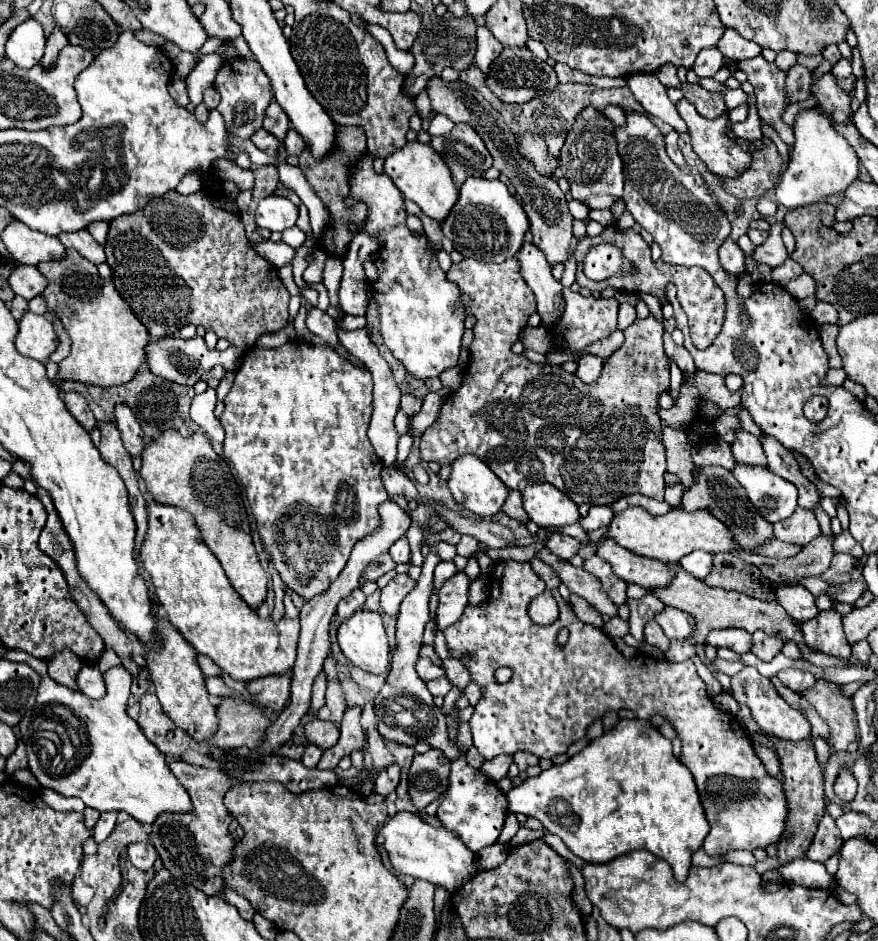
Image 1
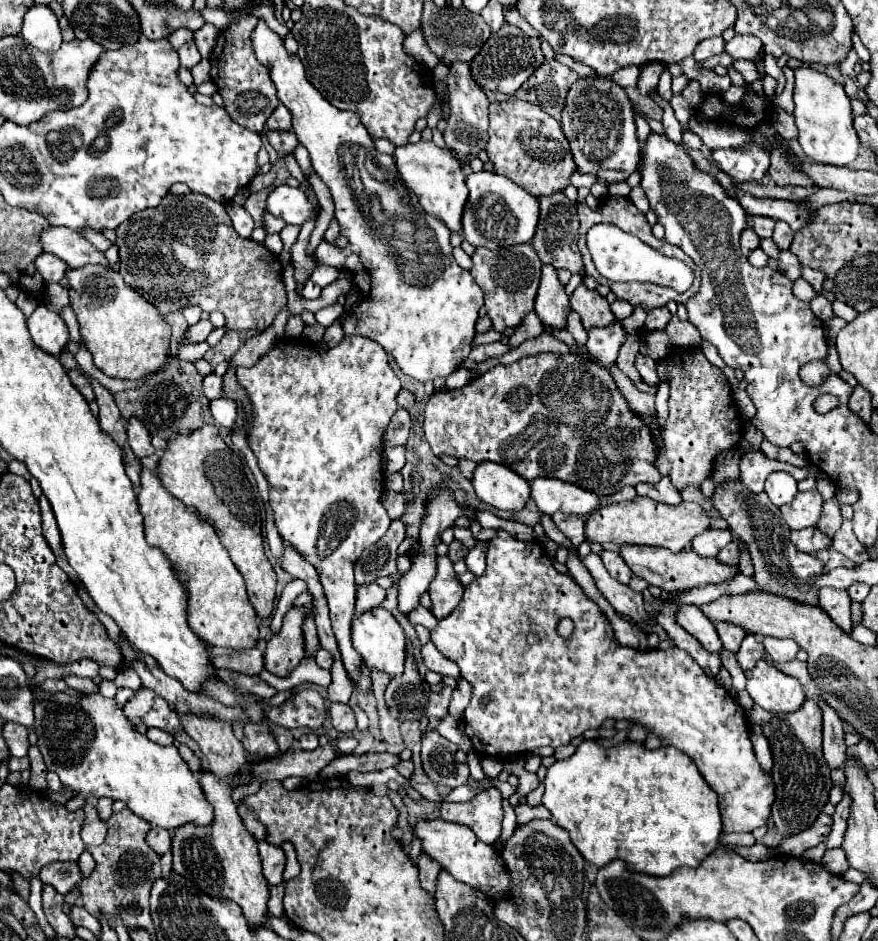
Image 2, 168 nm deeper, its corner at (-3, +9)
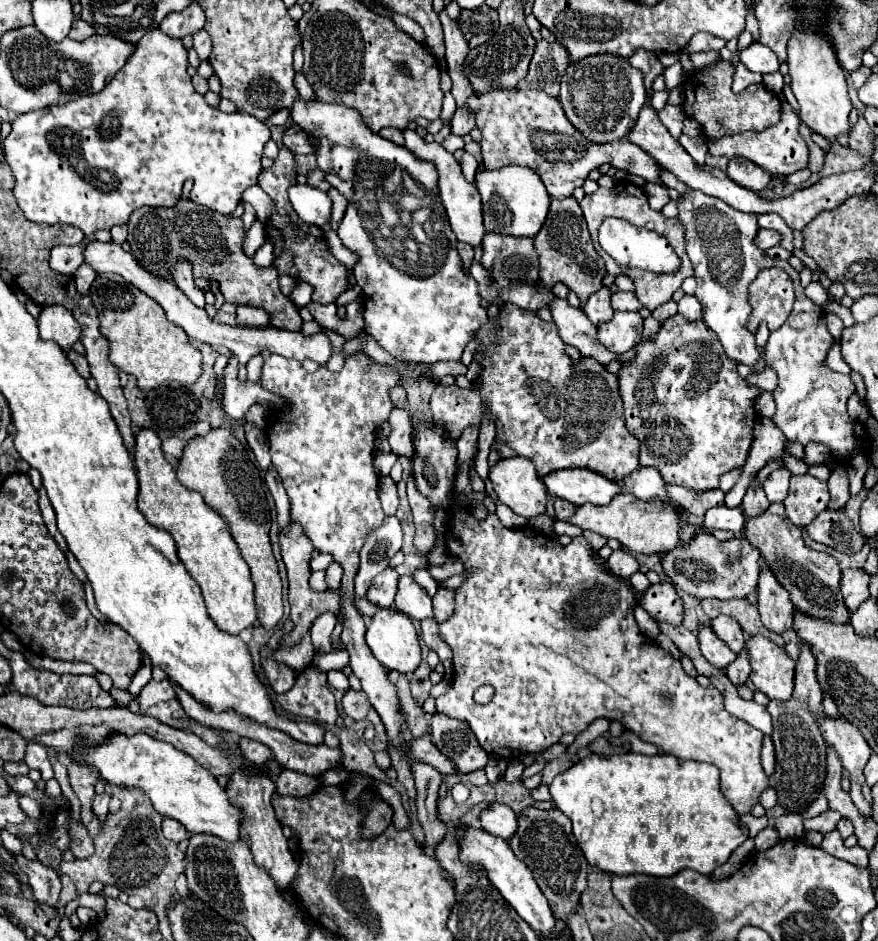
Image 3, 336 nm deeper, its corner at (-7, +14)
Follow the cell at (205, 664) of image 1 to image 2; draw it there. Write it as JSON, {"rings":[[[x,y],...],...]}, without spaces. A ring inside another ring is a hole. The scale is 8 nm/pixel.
{"rings":[[[257,647],[237,651],[235,657],[215,657],[215,663],[221,669],[233,669],[233,671],[239,671],[239,673],[249,673],[249,675],[257,675],[265,667],[263,651],[257,649]]]}

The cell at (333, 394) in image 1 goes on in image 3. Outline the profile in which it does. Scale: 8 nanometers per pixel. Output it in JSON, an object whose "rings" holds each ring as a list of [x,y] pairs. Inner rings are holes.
{"rings":[[[361,352],[349,356],[341,372],[331,372],[327,366],[321,366],[315,374],[305,372],[297,360],[273,354],[261,368],[259,384],[287,402],[287,410],[273,410],[267,424],[267,438],[273,468],[291,502],[291,520],[303,528],[317,552],[331,554],[333,562],[343,568],[339,616],[343,618],[341,640],[351,658],[349,666],[361,680],[371,706],[381,716],[389,740],[401,748],[397,740],[401,714],[395,686],[389,684],[385,668],[365,644],[365,622],[355,606],[353,590],[355,572],[359,570],[359,550],[371,530],[379,528],[385,520],[377,494],[379,476],[373,470],[373,448],[377,440],[375,428],[389,418],[395,408],[389,390],[399,384],[399,374],[393,368],[369,360]]]}

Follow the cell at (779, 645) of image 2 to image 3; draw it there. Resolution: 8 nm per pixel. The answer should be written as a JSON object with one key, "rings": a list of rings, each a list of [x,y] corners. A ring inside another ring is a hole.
{"rings":[[[763,568],[759,574],[757,602],[763,626],[779,636],[785,636],[791,630],[793,604],[787,590],[775,580],[775,576],[767,568]]]}

